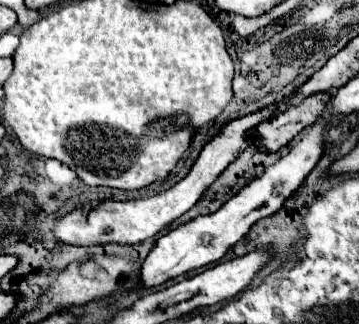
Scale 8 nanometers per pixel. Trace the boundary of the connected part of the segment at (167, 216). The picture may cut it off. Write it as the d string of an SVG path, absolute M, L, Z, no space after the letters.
M278 103L268 105L260 111L254 111L250 115L244 115L240 119L234 119L226 123L220 133L202 149L200 157L196 159L190 173L170 187L168 191L148 197L148 199L136 199L136 201L102 201L94 205L86 205L84 209L76 213L68 213L66 217L58 219L54 233L58 241L70 243L70 245L104 245L104 243L120 243L120 245L136 245L142 243L154 235L158 235L162 229L166 229L174 219L184 215L200 197L202 193L214 183L214 179L248 147L254 145L254 139L250 139L250 133L254 129L272 119L278 111Z

